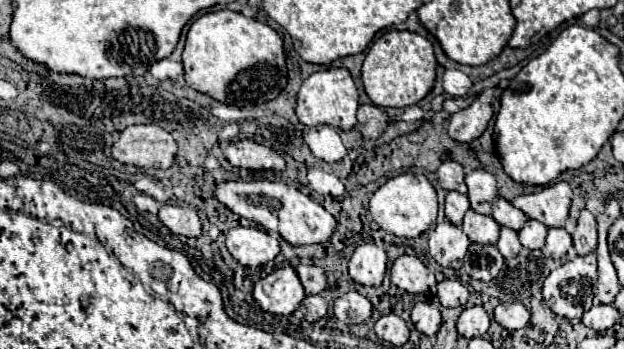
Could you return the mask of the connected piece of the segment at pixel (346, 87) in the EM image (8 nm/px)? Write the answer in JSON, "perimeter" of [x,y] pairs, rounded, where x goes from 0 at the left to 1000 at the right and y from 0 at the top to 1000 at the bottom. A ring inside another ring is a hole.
{"perimeter":[[[550,192],[543,198],[514,198],[502,215],[495,215],[476,272],[476,335],[486,358],[505,364],[505,358],[534,358],[550,375],[559,375],[572,352],[572,312],[575,312],[575,261],[563,221],[563,209]]]}

